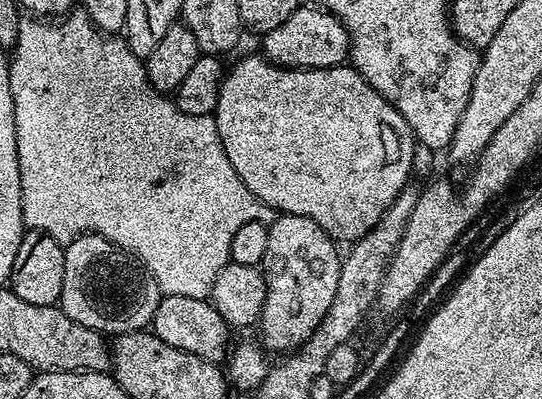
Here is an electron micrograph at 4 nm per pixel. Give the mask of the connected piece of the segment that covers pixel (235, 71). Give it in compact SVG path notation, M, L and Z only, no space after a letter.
M260 54L249 55L241 59L233 68L224 72L221 88L219 89L219 101L215 118L219 129L219 141L227 153L227 161L231 161L233 173L241 179L247 189L267 206L273 208L274 212L287 215L298 215L299 217L311 217L315 225L319 225L334 241L349 239L356 241L373 228L374 225L387 213L387 209L399 197L401 191L406 190L409 174L414 174L413 152L415 140L413 130L403 121L403 117L386 101L385 98L363 78L352 66L342 65L340 67L328 67L327 69L291 69L290 67L278 67L277 64L269 62Z

